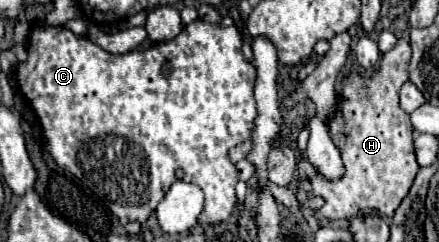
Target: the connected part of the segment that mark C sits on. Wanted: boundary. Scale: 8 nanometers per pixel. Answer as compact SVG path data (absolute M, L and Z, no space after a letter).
M198 18L190 24L186 24L184 30L172 42L154 44L148 50L132 50L128 54L118 54L118 56L108 54L100 46L92 44L88 38L72 34L64 26L34 26L28 40L30 40L28 42L28 62L18 64L16 78L18 78L18 84L24 92L24 96L30 100L30 104L32 104L32 108L34 108L38 120L40 120L40 126L42 126L44 136L46 136L48 152L52 154L52 158L56 160L56 164L62 170L68 170L82 184L86 184L108 206L108 210L120 220L120 224L128 224L128 222L144 224L154 214L158 202L164 198L170 184L174 184L176 180L198 184L204 190L205 200L204 208L199 216L200 223L215 225L230 218L230 214L236 206L234 186L238 182L238 170L232 164L232 160L228 158L228 150L252 138L254 120L258 116L256 100L254 100L254 94L252 94L254 84L256 84L256 68L242 54L242 36L240 36L240 30L236 26L222 28L220 24L210 24L210 22L204 22L204 20Z

